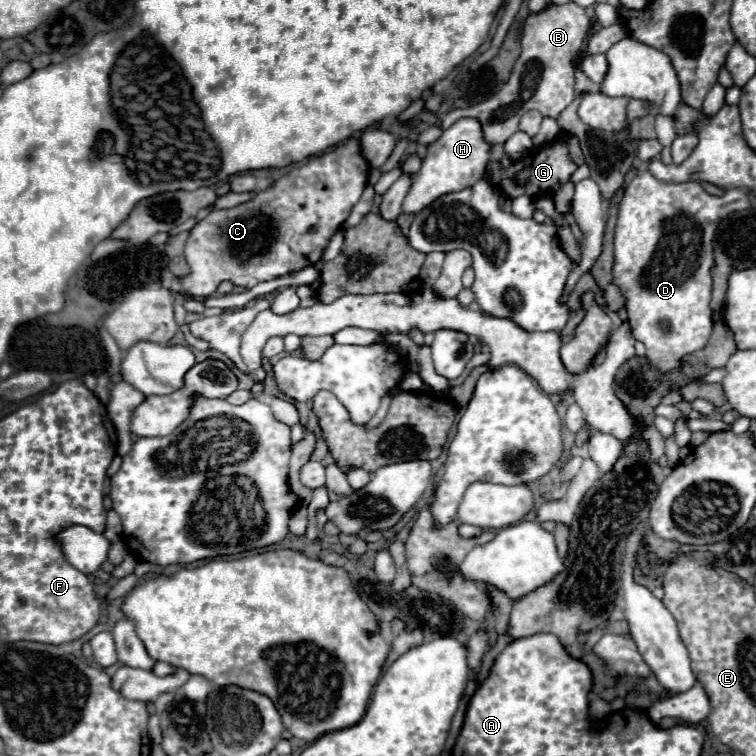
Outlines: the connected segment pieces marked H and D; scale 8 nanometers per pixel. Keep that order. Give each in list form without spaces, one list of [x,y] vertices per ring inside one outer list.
[[[460,119],[450,129],[442,133],[438,141],[434,141],[428,147],[428,153],[422,161],[420,171],[414,175],[412,187],[404,199],[402,213],[416,215],[424,207],[428,207],[432,201],[446,193],[462,191],[466,187],[472,187],[476,181],[480,181],[486,173],[486,165],[490,163],[490,145],[484,141],[484,135],[480,133],[480,123],[472,119]]]
[[[648,171],[638,173],[624,189],[618,205],[618,221],[614,229],[614,267],[612,283],[626,299],[628,323],[636,341],[644,343],[650,365],[668,373],[682,367],[682,359],[688,353],[702,349],[712,335],[712,267],[714,267],[714,233],[718,223],[734,211],[746,209],[748,195],[742,189],[728,189],[722,197],[708,195],[700,183],[664,183],[652,177]]]

